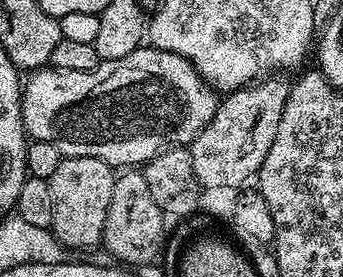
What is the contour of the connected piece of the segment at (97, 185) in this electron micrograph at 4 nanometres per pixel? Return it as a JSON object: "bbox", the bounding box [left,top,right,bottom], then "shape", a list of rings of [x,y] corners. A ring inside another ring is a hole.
{"bbox":[49,156,115,250],"shape":[[[68,156],[56,166],[56,174],[49,180],[52,186],[52,231],[67,250],[102,244],[104,218],[108,218],[108,206],[112,206],[115,179],[115,169],[100,158]]]}

